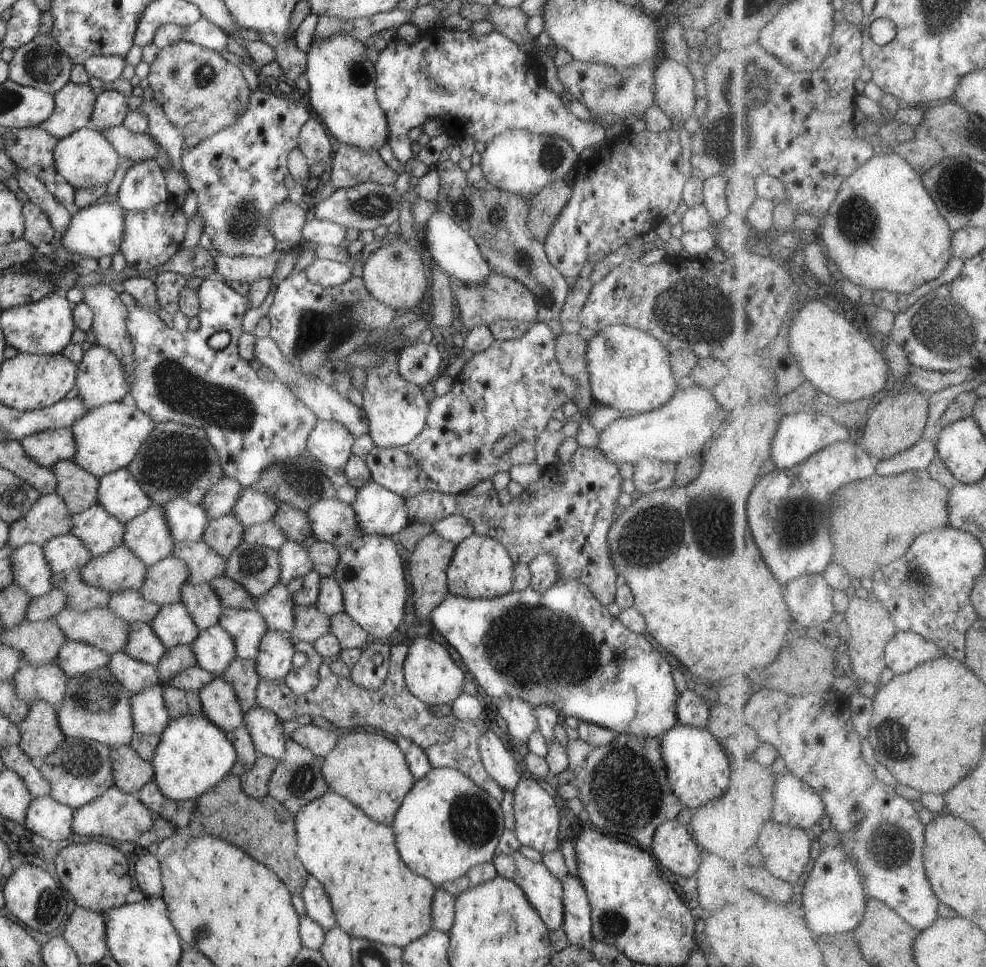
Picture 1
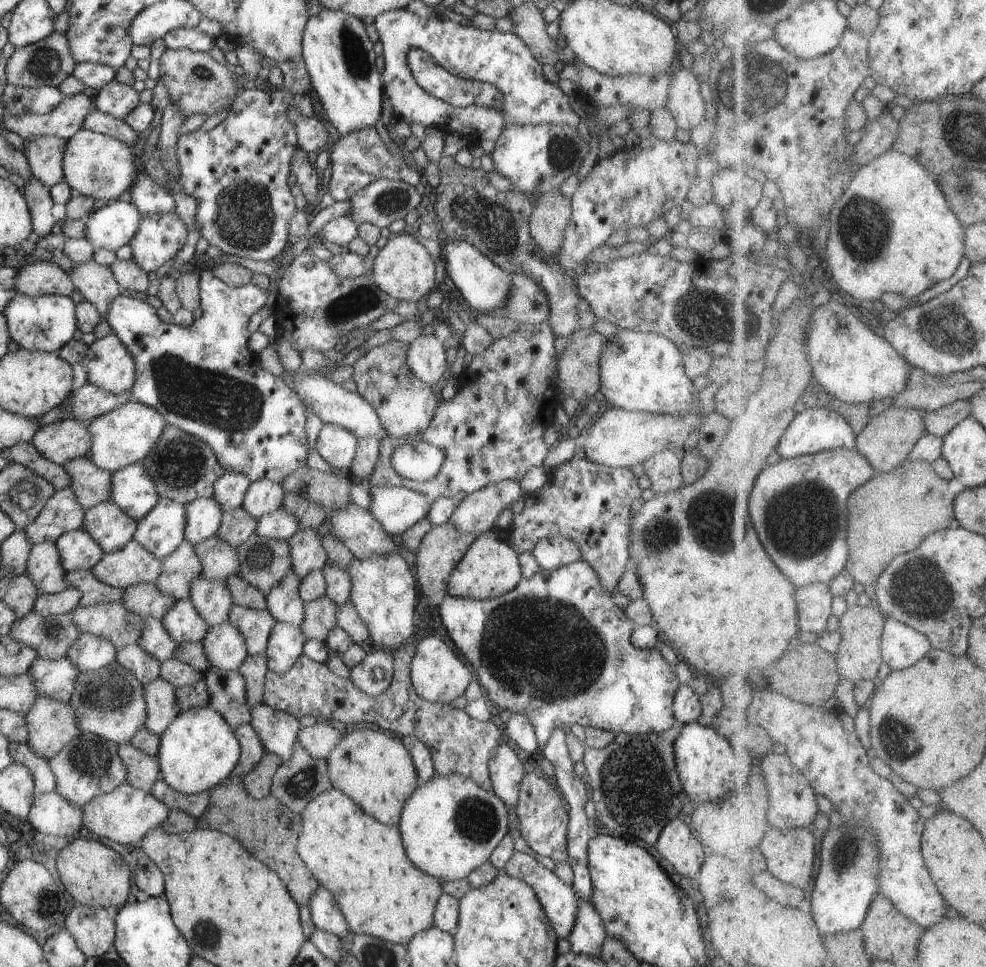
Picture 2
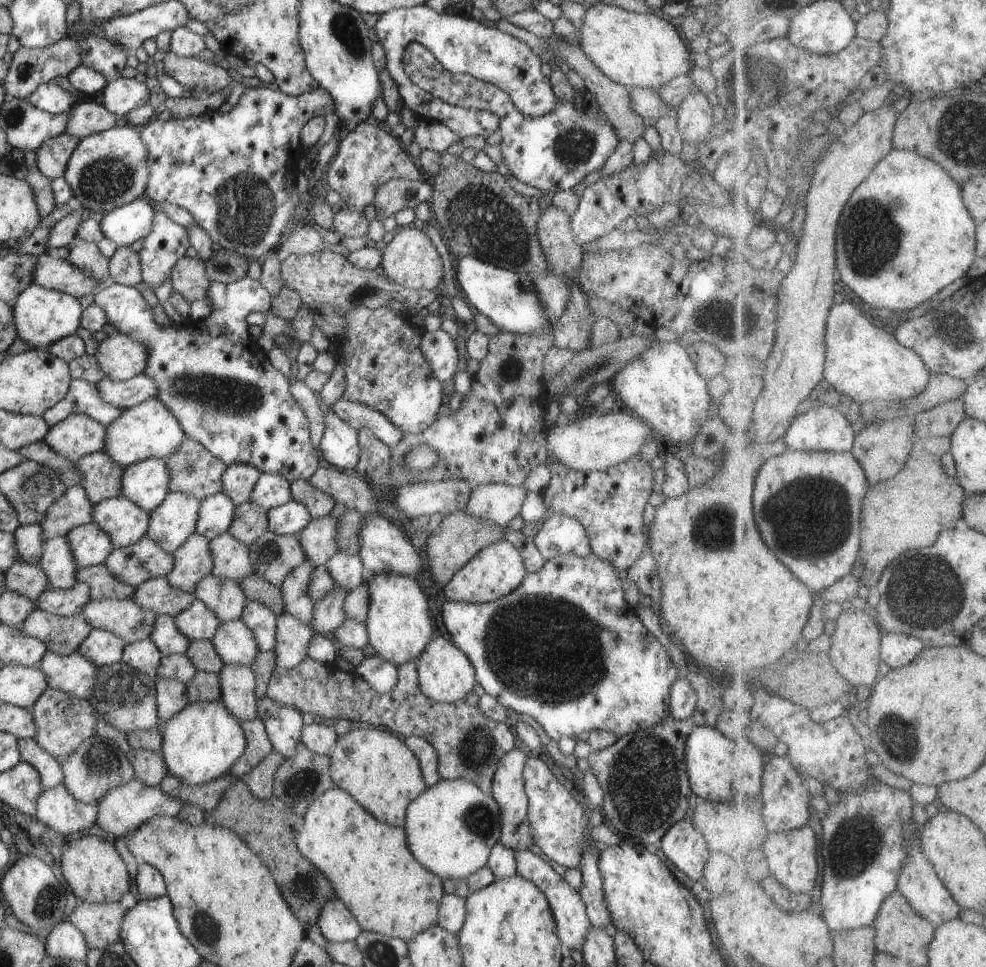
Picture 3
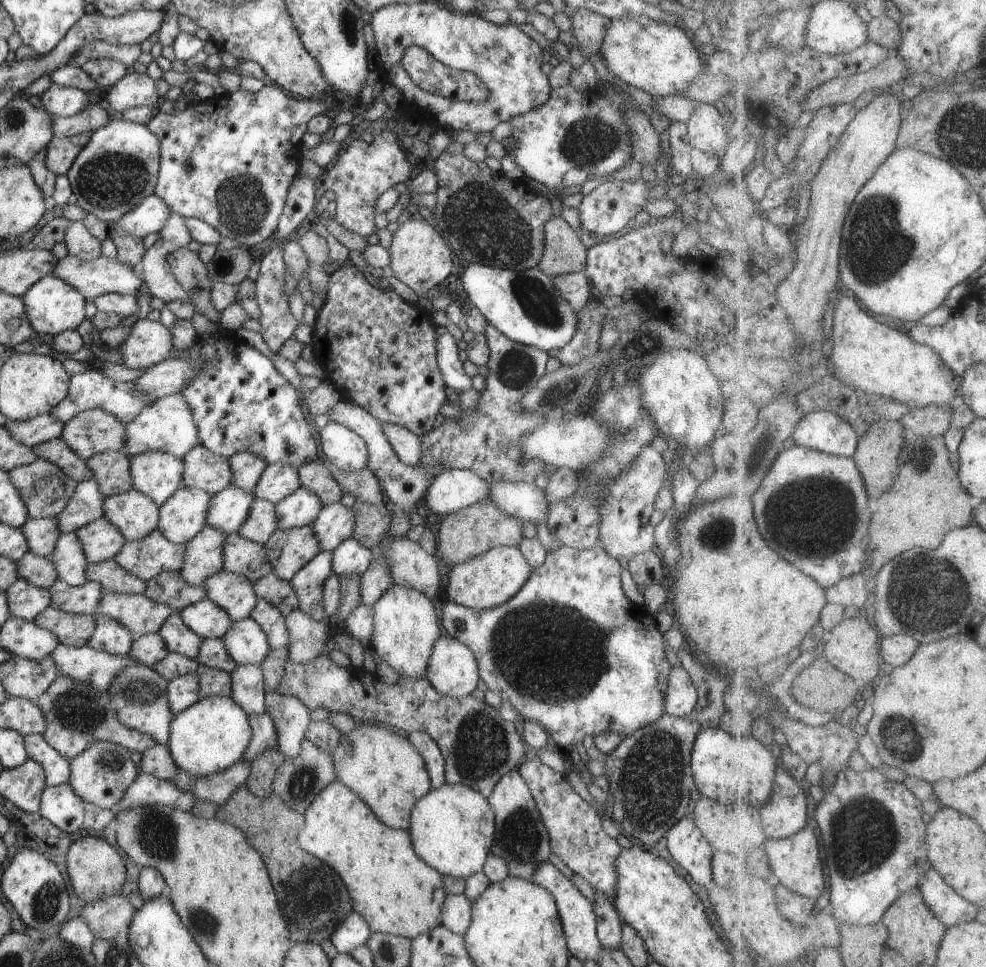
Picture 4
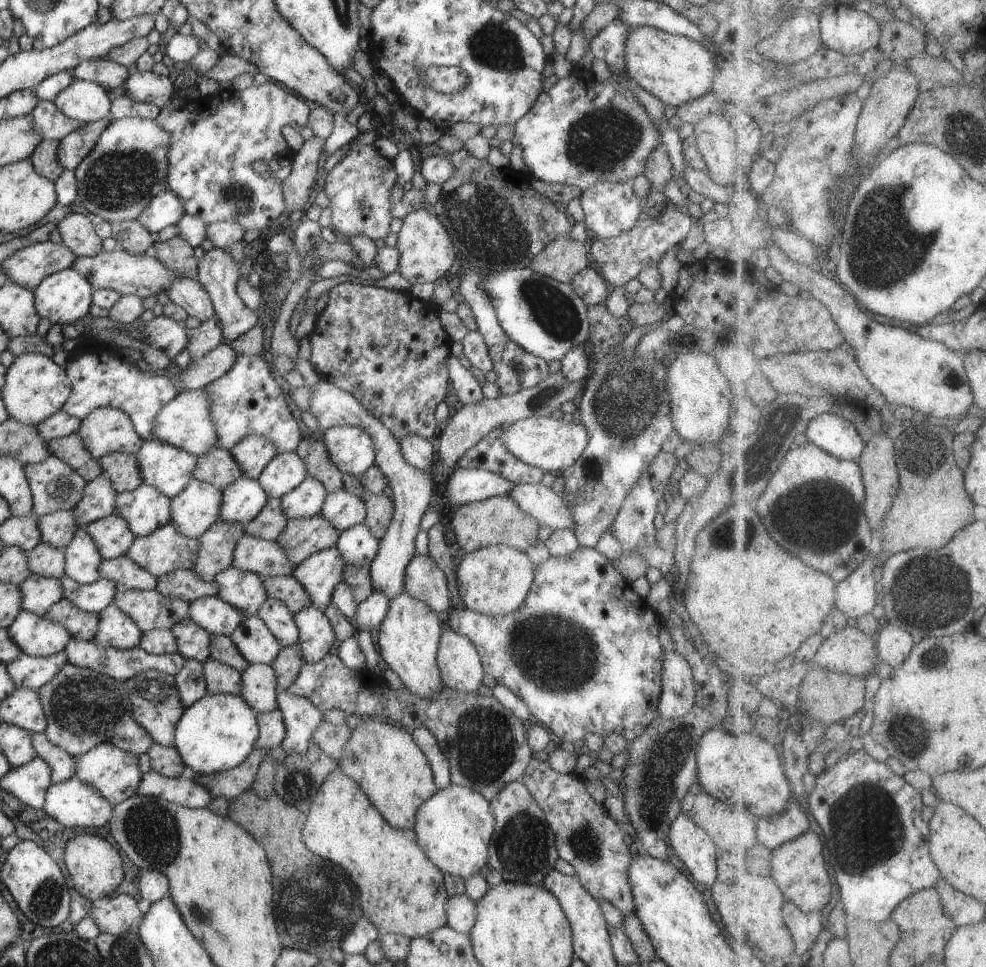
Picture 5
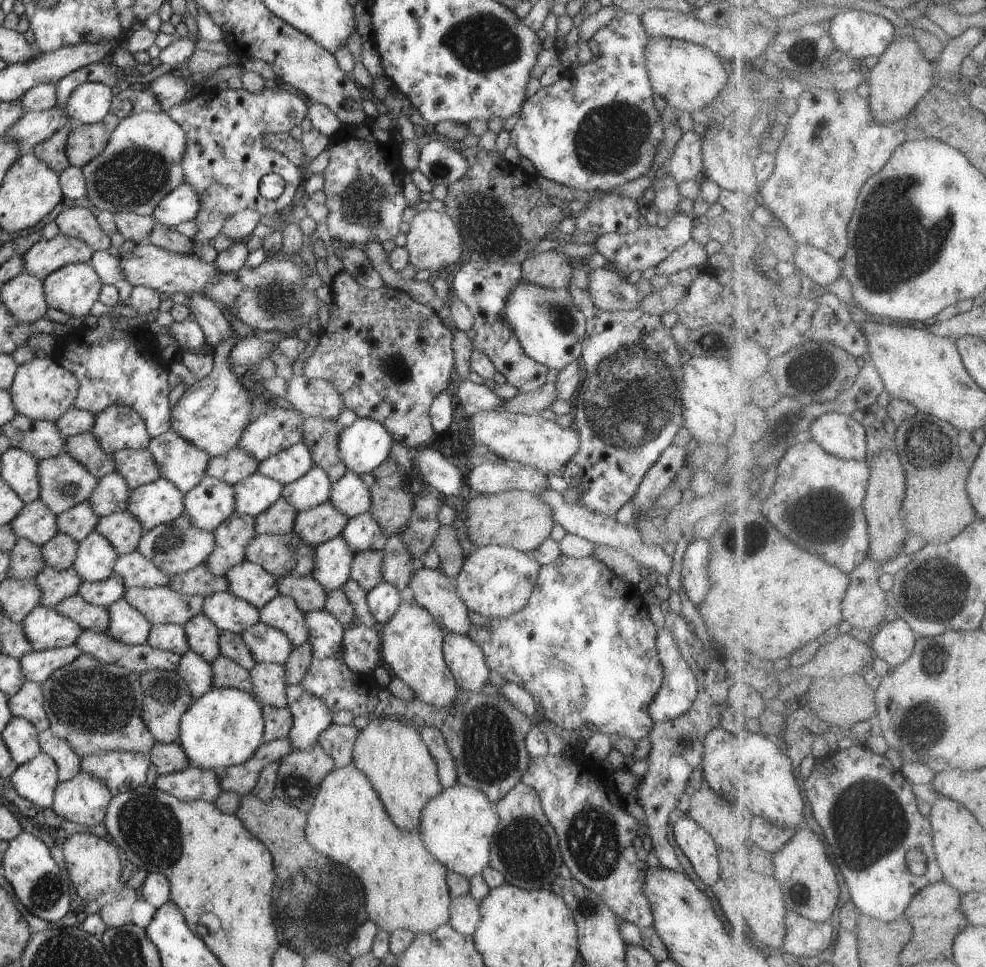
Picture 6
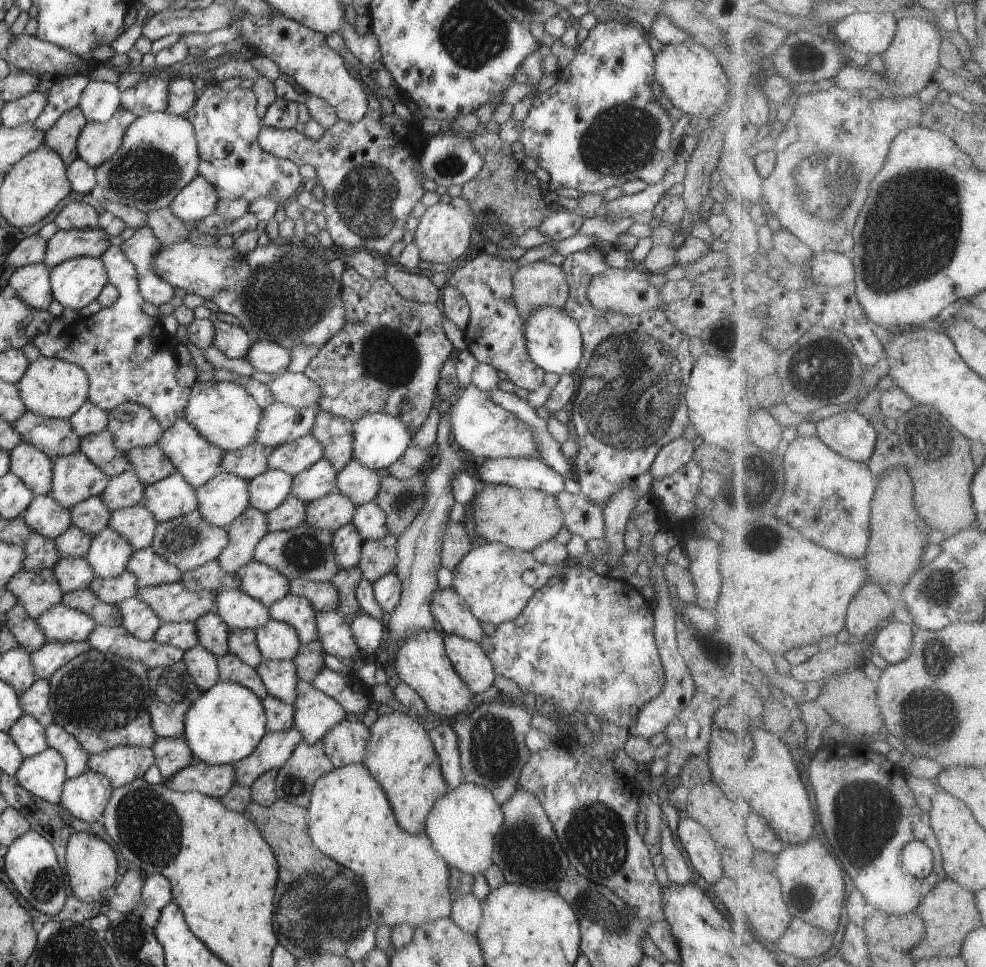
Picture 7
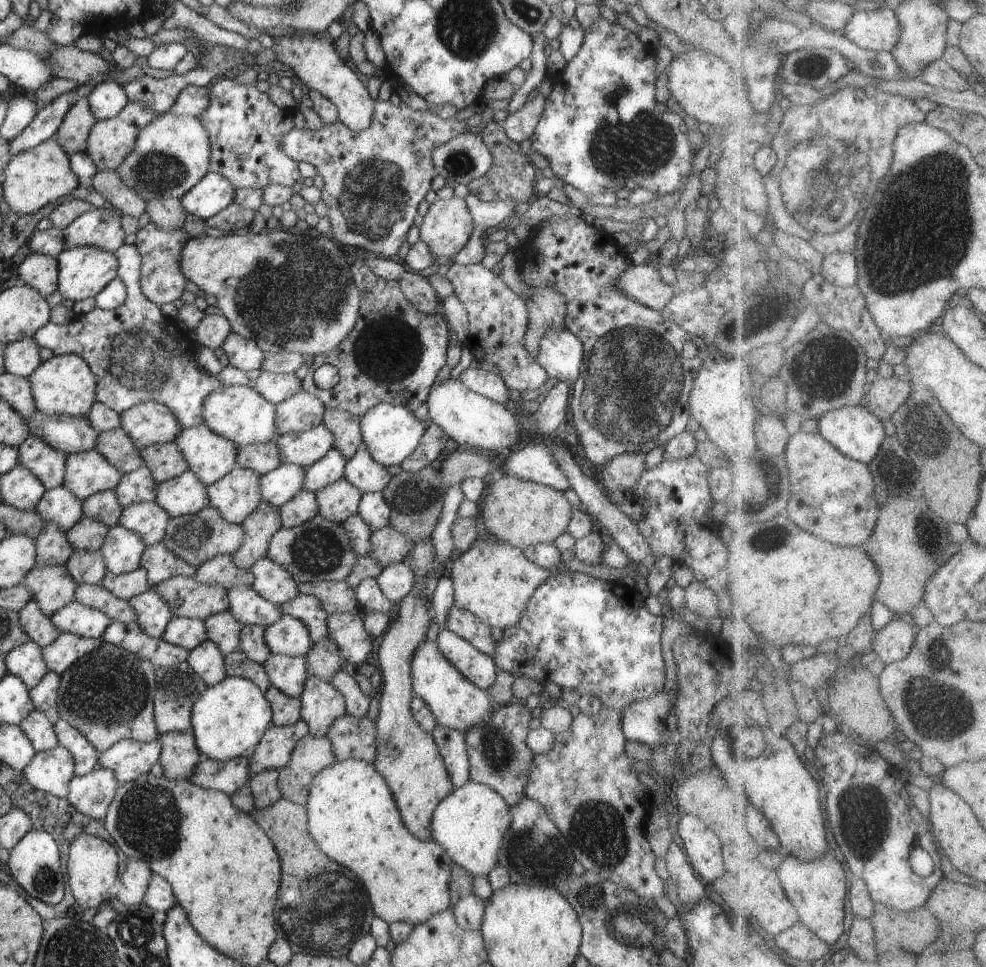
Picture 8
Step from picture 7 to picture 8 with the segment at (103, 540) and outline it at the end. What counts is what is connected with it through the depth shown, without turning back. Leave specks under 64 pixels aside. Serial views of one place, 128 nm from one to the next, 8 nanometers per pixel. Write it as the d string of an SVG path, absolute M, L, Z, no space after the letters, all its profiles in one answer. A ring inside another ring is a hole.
M120 524L108 530L99 548L109 573L116 576L139 569L144 550L146 550L144 540L136 532L128 531Z

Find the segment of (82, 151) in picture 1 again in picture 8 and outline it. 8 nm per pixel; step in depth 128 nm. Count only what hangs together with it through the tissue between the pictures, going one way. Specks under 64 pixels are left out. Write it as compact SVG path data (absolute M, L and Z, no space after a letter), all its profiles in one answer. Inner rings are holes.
M168 112L140 130L134 150L116 170L120 172L120 180L126 186L138 190L146 202L156 194L162 194L164 198L180 199L208 174L210 156L210 134L202 126L201 118Z

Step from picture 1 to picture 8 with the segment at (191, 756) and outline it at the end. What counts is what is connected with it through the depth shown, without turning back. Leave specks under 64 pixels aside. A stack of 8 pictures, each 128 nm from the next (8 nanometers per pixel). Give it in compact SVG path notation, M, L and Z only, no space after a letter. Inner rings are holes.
M227 676L219 684L208 687L191 709L194 741L203 757L225 762L249 756L272 723L272 706L265 693L246 678Z

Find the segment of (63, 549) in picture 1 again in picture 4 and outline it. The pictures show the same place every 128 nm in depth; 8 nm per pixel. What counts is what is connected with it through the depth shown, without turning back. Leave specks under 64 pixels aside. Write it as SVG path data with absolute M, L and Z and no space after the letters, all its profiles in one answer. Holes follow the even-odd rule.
M106 518L85 525L76 532L89 563L113 560L127 543L122 532Z

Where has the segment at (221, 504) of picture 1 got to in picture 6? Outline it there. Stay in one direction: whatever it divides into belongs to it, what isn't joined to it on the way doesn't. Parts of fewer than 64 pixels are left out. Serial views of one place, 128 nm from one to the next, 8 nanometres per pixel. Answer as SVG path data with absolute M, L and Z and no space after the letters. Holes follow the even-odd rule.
M267 403L266 412L262 412L249 424L236 447L252 454L256 462L263 462L266 458L301 442L301 429L305 418L302 413Z

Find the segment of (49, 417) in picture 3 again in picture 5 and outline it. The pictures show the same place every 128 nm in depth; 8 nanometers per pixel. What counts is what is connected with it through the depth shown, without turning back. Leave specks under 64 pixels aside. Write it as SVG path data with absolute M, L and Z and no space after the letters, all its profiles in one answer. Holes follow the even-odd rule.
M85 341L76 353L72 353L71 366L65 370L72 384L72 394L61 410L80 420L86 418L92 410L102 407L122 410L130 416L142 441L152 440L154 418L170 400L174 400L180 394L180 388L172 384L168 376L157 375L154 378L147 378L140 374L139 369L134 365L131 368L131 365L123 360L121 353L110 346Z

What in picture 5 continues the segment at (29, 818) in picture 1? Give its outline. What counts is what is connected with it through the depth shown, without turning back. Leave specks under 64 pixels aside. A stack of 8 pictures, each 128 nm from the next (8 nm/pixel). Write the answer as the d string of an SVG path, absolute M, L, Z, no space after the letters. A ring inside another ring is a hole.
M78 778L51 784L43 808L53 820L69 828L96 828L110 823L113 805Z

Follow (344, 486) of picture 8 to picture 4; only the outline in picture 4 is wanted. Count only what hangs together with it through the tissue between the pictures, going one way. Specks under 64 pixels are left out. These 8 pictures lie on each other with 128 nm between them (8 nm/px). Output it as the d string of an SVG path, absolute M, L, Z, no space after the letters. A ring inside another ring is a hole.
M311 525L277 529L263 544L272 564L272 573L288 581L320 552L320 544Z

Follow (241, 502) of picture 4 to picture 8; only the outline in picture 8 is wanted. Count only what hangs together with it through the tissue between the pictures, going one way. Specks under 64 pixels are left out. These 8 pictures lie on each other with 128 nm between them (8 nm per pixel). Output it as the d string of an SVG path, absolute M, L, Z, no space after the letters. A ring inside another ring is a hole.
M282 463L279 468L260 477L260 494L262 501L282 507L288 500L301 492L306 482L307 469L296 464Z

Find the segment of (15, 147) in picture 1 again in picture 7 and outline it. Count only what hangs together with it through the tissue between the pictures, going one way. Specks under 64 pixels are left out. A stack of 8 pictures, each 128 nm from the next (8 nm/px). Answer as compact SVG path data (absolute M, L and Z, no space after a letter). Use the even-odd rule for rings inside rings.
M120 108L106 123L88 121L78 136L78 157L88 162L92 168L98 168L114 154L119 154L126 131L135 120L138 120L136 114Z

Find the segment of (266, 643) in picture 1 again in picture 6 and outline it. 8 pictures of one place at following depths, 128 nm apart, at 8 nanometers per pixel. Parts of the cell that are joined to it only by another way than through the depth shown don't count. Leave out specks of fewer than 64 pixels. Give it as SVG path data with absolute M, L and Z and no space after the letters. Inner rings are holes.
M326 610L304 613L308 626L308 642L316 659L339 656L344 648L344 624Z

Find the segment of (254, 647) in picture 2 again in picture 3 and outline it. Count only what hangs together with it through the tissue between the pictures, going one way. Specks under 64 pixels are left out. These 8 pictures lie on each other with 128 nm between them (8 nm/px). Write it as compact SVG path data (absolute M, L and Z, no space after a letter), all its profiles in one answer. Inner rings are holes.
M248 601L238 619L254 633L259 652L274 650L277 616L267 606L256 601Z

